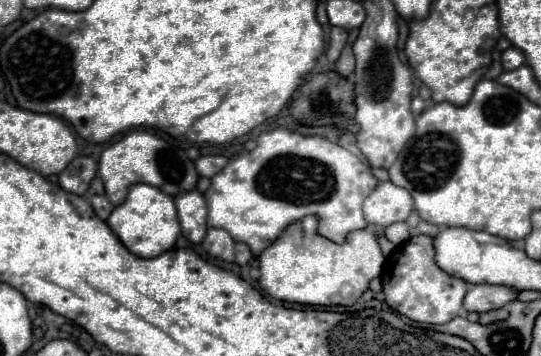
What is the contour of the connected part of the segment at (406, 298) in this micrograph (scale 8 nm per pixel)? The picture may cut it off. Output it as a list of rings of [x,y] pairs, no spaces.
[[[428,235],[410,237],[386,259],[382,285],[384,285],[386,303],[392,311],[406,315],[412,321],[432,323],[432,325],[452,321],[460,313],[462,297],[466,295],[468,289],[466,281],[458,281],[456,277],[450,277],[442,269],[438,269],[438,265],[434,263],[432,237]]]

